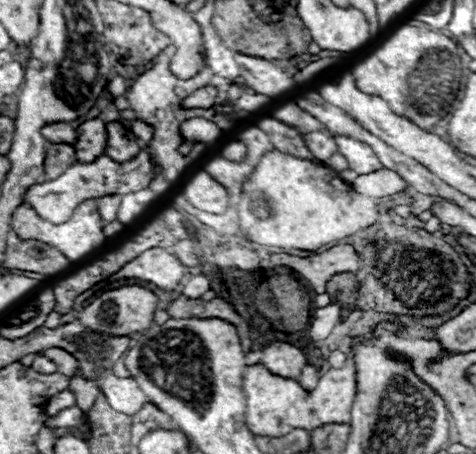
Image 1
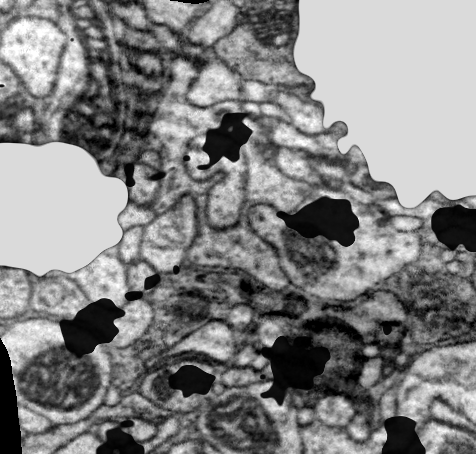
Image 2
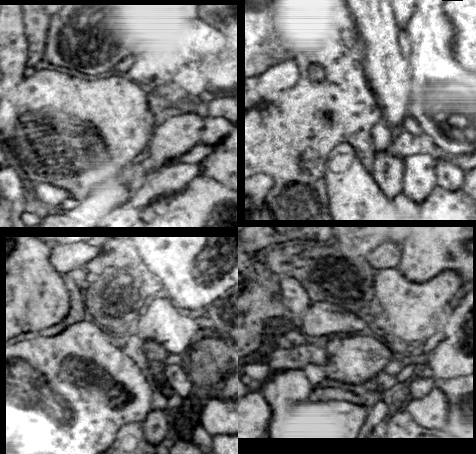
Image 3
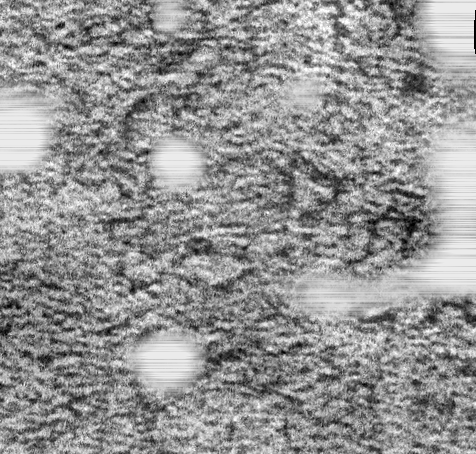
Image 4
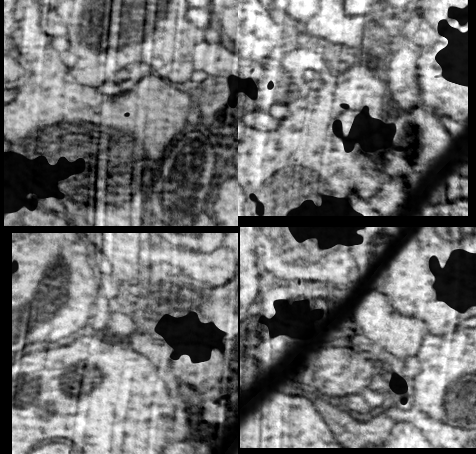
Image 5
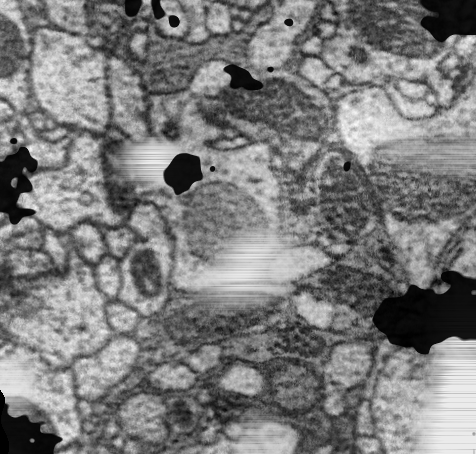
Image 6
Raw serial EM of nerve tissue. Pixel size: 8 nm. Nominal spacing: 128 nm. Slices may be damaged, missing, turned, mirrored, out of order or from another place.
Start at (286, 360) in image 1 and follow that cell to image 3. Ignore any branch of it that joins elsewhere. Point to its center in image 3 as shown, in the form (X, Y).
(220, 419)

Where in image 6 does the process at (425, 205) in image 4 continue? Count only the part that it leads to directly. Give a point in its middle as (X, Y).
(57, 252)

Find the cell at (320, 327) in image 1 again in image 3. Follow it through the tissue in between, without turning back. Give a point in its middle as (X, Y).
(179, 380)

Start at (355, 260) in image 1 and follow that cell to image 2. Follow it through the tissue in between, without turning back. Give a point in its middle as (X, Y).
(383, 308)

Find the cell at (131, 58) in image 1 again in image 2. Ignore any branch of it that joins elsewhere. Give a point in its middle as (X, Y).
(147, 64)

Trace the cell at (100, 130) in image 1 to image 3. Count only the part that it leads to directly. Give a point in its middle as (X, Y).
(420, 178)

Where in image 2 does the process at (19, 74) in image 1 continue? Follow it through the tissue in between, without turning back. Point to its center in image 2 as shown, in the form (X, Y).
(23, 121)

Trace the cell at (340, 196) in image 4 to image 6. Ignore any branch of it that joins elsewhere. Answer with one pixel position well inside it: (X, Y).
(117, 242)

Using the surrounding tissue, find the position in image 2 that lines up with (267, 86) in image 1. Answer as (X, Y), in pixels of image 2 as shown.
(282, 103)

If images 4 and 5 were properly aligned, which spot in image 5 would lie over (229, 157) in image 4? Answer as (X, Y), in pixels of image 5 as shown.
(269, 170)

